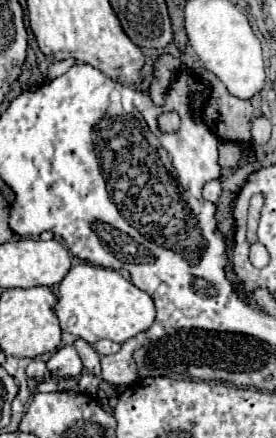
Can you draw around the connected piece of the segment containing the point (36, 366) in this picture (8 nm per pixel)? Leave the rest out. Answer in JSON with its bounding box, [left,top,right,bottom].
[27,360,51,382]

